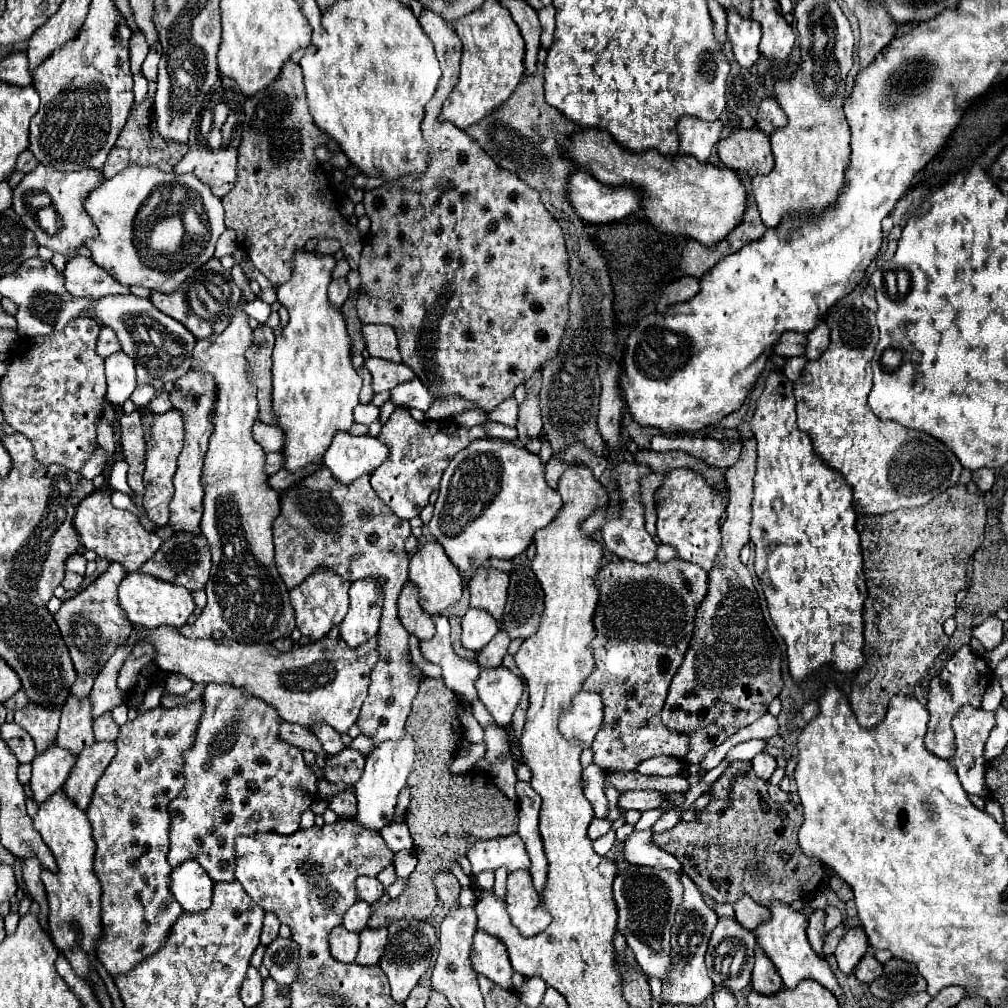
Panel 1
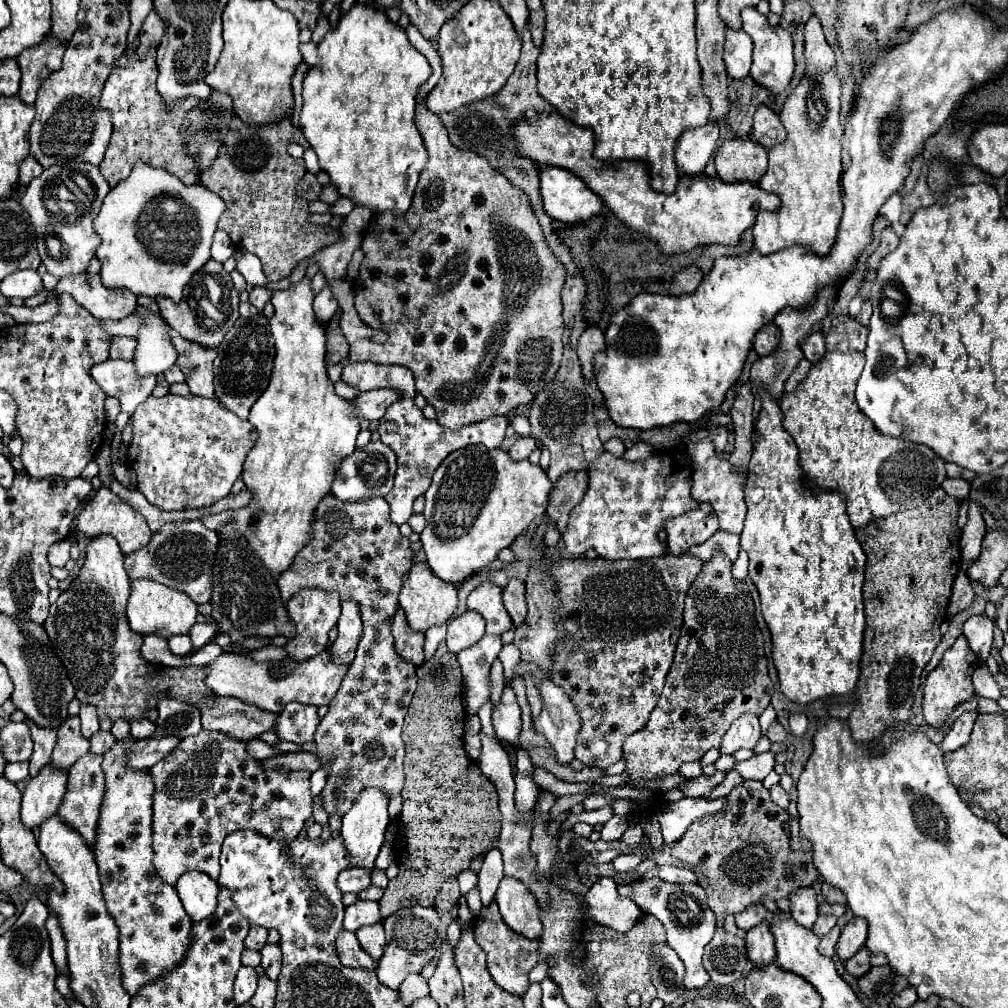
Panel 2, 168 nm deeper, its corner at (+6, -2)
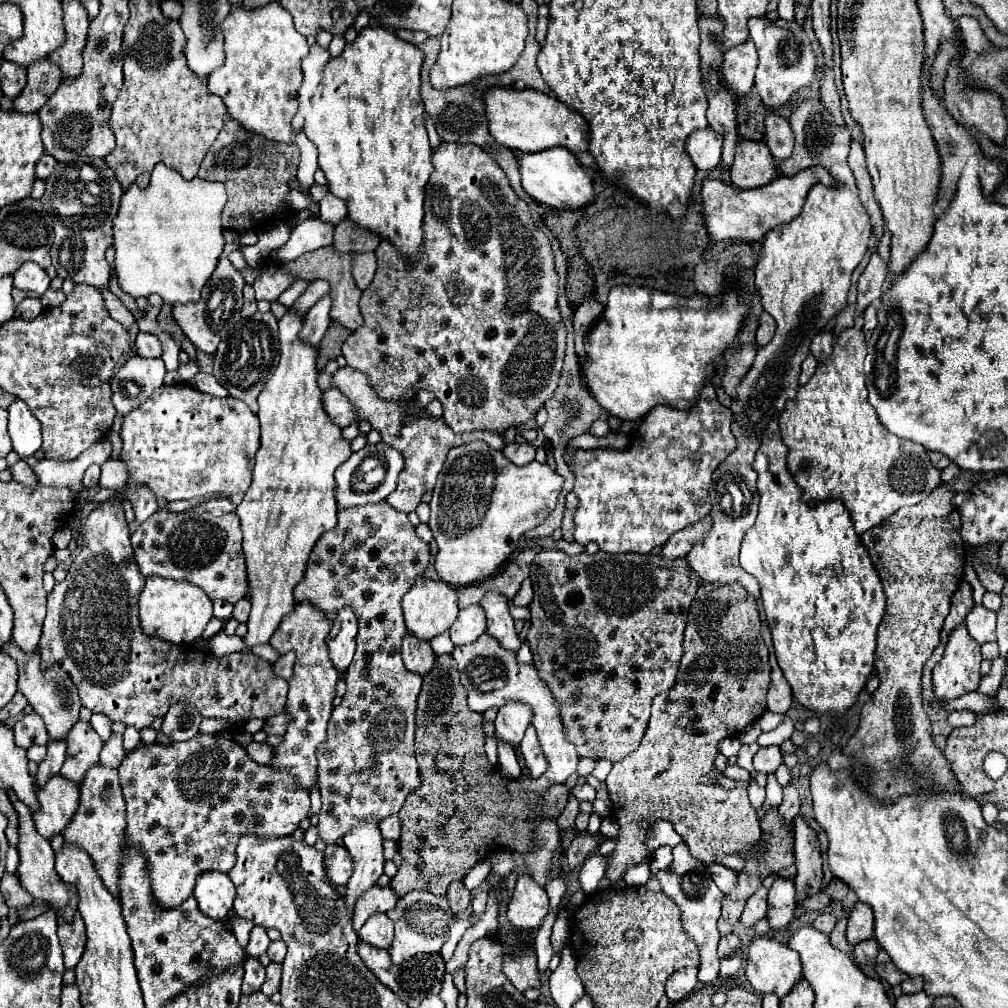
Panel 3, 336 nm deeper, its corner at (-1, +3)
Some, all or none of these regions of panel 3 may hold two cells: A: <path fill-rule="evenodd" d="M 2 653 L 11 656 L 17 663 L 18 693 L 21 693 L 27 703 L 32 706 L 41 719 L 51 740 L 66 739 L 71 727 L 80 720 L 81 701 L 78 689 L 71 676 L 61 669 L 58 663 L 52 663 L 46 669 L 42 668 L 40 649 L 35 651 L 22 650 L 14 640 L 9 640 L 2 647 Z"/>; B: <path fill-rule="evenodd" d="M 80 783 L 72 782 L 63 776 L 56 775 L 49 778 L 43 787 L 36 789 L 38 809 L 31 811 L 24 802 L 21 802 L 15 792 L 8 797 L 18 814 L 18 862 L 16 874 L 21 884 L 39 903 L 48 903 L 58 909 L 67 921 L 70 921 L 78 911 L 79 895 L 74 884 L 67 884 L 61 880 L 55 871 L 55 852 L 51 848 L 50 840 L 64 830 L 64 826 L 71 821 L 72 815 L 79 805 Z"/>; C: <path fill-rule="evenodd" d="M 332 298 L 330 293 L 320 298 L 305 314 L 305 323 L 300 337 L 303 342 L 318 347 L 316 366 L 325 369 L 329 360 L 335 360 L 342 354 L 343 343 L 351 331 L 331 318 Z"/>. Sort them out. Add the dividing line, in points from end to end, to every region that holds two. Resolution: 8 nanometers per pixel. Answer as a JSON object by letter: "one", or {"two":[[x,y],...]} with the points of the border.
{"A":"one","B":{"two":[[32,811],[31,819],[34,827],[48,839]]},"C":{"two":[[332,320],[320,339],[318,346]]}}

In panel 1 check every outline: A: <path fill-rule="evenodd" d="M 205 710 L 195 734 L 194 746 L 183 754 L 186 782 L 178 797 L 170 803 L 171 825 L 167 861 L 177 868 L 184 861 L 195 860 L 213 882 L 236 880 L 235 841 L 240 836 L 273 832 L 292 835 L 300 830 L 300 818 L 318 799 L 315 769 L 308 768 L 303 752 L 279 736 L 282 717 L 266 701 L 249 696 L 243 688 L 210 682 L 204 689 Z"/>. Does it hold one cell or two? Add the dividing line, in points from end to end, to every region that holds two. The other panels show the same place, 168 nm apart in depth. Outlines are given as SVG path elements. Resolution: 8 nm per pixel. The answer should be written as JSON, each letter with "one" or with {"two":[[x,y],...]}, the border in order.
{"A":"one"}

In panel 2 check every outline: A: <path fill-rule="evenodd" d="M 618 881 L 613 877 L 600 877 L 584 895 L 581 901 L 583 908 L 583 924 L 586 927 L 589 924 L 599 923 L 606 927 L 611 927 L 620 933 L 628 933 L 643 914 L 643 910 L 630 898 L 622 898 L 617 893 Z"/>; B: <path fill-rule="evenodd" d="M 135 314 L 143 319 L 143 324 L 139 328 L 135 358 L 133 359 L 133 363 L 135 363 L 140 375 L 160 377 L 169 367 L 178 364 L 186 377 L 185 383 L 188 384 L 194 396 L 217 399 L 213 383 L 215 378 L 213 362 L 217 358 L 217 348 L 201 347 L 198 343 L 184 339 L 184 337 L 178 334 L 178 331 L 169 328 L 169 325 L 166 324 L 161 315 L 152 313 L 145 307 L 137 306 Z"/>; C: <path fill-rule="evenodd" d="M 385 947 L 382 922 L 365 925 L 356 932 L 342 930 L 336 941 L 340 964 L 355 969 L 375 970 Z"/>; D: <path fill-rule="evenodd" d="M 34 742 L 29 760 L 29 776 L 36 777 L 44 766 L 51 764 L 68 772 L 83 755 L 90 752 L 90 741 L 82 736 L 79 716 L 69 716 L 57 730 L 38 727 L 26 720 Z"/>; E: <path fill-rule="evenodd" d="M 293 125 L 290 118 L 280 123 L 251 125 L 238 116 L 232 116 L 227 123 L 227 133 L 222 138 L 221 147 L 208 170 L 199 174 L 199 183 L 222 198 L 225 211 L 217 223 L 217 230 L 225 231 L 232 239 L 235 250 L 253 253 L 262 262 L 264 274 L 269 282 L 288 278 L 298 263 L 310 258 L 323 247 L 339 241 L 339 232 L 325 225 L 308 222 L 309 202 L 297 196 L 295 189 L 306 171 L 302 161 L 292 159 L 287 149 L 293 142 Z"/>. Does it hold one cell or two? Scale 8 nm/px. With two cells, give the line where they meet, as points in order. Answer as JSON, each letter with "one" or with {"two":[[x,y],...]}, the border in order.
{"A":"one","B":{"two":[[169,328],[166,335],[177,354],[176,363]]},"C":{"two":[[355,932],[359,944],[377,961]]},"D":{"two":[[57,730],[57,739],[50,755],[51,763]]},"E":"one"}

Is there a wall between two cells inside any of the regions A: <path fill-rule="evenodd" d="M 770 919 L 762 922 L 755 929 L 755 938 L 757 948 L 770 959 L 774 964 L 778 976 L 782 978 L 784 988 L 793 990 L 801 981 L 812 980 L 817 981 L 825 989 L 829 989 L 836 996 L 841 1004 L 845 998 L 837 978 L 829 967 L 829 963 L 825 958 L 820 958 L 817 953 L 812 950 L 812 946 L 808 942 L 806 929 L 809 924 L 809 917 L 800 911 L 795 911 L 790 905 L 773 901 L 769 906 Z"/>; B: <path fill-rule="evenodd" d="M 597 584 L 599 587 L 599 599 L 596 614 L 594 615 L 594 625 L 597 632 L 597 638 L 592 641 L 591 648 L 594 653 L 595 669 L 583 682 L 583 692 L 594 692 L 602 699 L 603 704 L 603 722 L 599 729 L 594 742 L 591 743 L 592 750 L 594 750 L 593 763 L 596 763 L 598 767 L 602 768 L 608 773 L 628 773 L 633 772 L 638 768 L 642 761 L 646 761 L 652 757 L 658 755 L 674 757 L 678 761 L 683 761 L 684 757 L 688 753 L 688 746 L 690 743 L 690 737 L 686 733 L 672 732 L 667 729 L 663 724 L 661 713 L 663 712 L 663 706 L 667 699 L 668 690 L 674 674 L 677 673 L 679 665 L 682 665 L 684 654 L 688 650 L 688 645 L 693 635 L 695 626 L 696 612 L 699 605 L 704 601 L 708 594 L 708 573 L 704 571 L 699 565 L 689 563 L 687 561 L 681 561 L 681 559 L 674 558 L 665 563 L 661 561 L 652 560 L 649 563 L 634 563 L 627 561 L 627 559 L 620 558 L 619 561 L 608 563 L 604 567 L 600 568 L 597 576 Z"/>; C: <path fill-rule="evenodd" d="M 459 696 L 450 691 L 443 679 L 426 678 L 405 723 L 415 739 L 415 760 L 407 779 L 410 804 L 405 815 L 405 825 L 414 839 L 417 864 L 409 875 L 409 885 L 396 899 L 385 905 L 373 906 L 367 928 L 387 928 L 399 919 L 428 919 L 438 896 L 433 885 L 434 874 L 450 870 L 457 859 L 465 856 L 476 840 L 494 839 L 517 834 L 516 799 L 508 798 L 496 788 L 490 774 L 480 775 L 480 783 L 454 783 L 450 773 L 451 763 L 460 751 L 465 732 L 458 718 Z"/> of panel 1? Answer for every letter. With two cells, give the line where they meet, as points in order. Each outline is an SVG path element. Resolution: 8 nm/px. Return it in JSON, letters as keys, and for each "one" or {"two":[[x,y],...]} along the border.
{"A":"one","B":"one","C":"one"}

